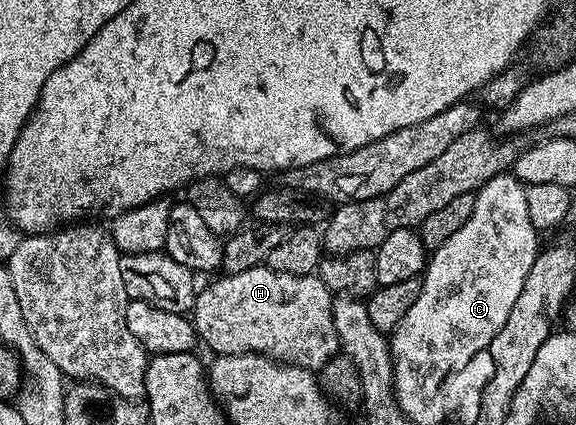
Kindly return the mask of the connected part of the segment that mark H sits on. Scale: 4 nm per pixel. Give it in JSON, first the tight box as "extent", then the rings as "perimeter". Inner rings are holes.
{"extent":[192,265,340,371],"perimeter":[[[257,265],[248,271],[240,271],[239,273],[231,273],[229,275],[219,276],[219,281],[214,281],[206,290],[199,292],[194,299],[194,308],[192,310],[192,320],[194,322],[194,332],[197,340],[202,341],[211,349],[211,354],[221,355],[224,353],[257,353],[259,357],[271,357],[274,361],[280,361],[283,365],[298,365],[301,369],[309,369],[317,371],[322,368],[324,363],[328,363],[328,359],[332,359],[339,352],[340,346],[338,336],[336,335],[336,327],[332,323],[332,311],[334,310],[335,298],[320,278],[316,275],[301,277],[300,275],[284,275],[272,271],[266,265]]]}

